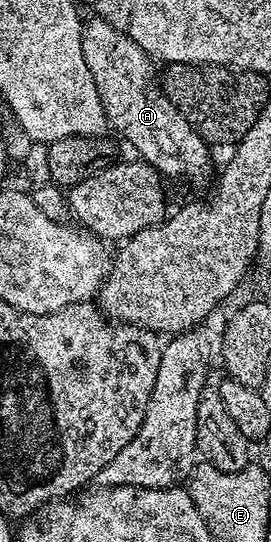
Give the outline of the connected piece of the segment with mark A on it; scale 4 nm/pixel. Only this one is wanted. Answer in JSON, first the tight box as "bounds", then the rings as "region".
{"bounds":[80,20,212,181],"region":[[[85,20],[80,31],[82,59],[86,59],[86,67],[90,67],[108,125],[116,128],[136,148],[135,156],[139,160],[148,162],[165,178],[185,177],[196,181],[206,176],[212,165],[209,142],[204,141],[198,131],[182,119],[178,107],[170,103],[158,84],[158,69],[152,58],[108,21],[91,20]]]}

